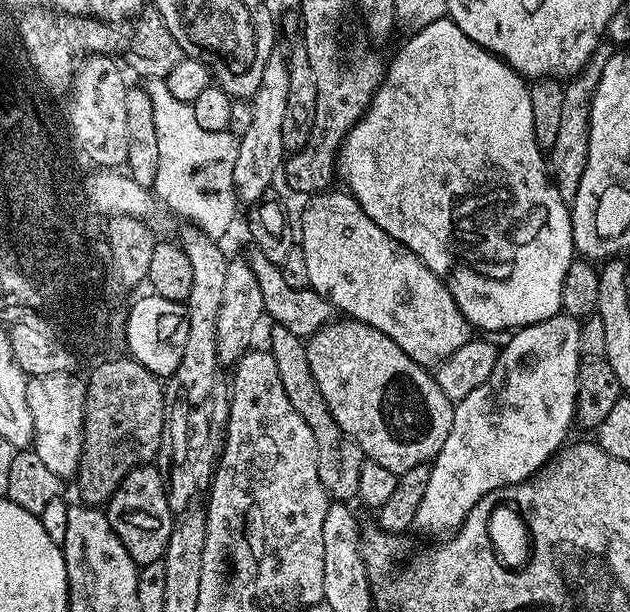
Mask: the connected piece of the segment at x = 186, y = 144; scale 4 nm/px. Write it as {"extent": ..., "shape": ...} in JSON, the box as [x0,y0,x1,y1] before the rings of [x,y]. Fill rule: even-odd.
{"extent":[146,79,240,241],"shape":[[[167,79],[148,80],[146,91],[154,106],[154,130],[158,133],[158,174],[155,195],[165,209],[185,216],[203,230],[211,240],[219,241],[232,228],[238,209],[234,186],[234,160],[238,158],[240,141],[233,132],[202,130],[194,118],[191,104],[178,102],[170,94]]]}

